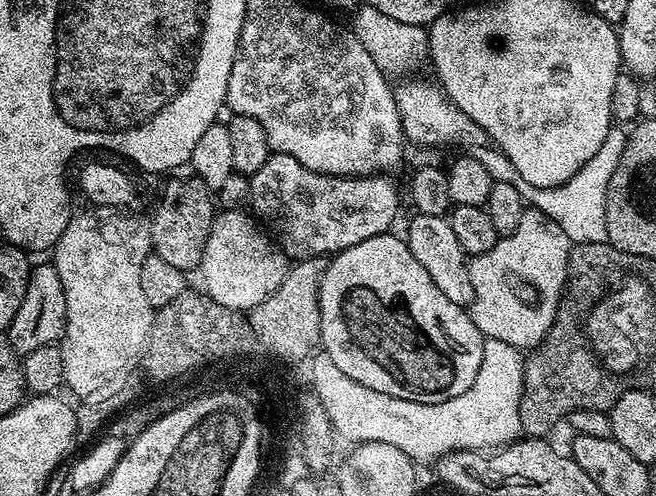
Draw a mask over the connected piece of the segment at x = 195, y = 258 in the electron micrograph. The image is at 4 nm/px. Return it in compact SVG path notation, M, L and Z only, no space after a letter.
M200 179L172 180L158 196L152 213L152 252L161 256L170 266L178 266L188 274L199 269L214 217L214 200L210 189Z

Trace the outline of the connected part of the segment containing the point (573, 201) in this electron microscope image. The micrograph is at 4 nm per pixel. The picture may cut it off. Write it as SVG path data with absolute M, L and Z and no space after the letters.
M616 124L609 128L597 154L590 158L590 161L578 174L574 174L574 177L558 187L536 187L530 185L522 178L522 174L515 169L514 164L510 162L510 158L506 158L500 149L491 145L472 147L467 149L466 154L472 158L477 158L478 162L482 163L482 166L489 171L493 183L498 181L510 182L522 194L525 203L529 207L548 212L550 216L554 216L558 226L562 227L562 232L566 234L568 240L573 244L600 243L607 241L608 238L606 221L604 220L604 214L602 214L604 188L606 188L608 178L610 178L612 164L616 166L618 156L625 148L627 133L627 129L621 125Z

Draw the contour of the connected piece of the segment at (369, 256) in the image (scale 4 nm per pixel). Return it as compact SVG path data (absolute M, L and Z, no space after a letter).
M393 234L366 238L366 242L358 242L358 246L350 246L345 252L335 253L327 261L324 277L320 280L320 342L325 353L328 353L334 365L338 366L347 377L364 386L370 386L381 394L394 395L396 398L409 399L411 402L440 403L450 398L458 398L469 390L482 364L483 344L485 337L481 336L478 326L474 326L471 315L461 305L450 302L438 286L434 286L434 278L426 274L418 258L410 254L407 239L400 240Z

